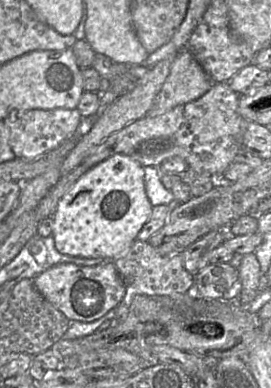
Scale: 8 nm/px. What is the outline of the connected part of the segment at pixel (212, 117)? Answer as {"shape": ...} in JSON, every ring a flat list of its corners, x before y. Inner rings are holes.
{"shape":[[227,82,213,83,199,99,176,106,156,117,146,115,111,134,82,163,91,164,93,167,115,154,125,154,143,167,158,167,164,160,179,156,186,161,188,167,198,172,208,172,216,178,222,177,240,148,242,117,238,112,239,98,240,95,234,92]]}

